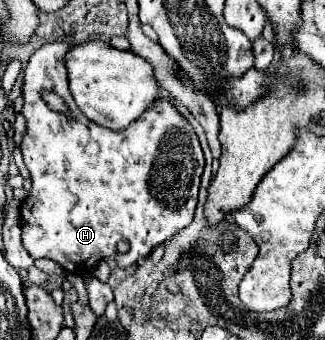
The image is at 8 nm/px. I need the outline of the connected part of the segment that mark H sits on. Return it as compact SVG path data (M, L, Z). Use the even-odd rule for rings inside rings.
M53 42L53 44L47 44L43 48L39 48L27 62L27 68L23 72L23 88L21 88L21 94L23 94L23 108L21 108L21 116L25 116L25 126L27 126L27 132L23 136L23 142L21 142L21 152L23 152L23 158L25 158L25 166L27 170L31 172L31 194L21 202L21 230L23 230L23 246L27 248L27 252L33 256L33 258L49 258L53 262L57 262L65 272L69 274L79 274L79 276L85 276L89 274L91 270L85 270L85 266L95 266L99 260L105 260L105 258L113 258L117 260L117 266L119 268L129 268L133 266L135 262L143 260L149 256L149 252L167 242L169 238L173 238L181 228L189 226L191 220L193 220L193 214L195 214L195 206L197 206L197 192L199 192L199 180L201 180L201 174L203 174L203 168L205 168L205 158L203 158L203 150L199 146L199 140L197 140L197 134L193 130L193 126L189 124L189 120L177 112L177 108L165 100L165 98L159 98L153 102L151 108L147 108L143 112L141 118L137 118L133 124L129 124L129 128L125 130L109 130L109 128L101 128L97 124L93 124L91 120L87 120L79 108L75 106L73 102L73 96L69 92L69 86L67 86L67 70L65 70L65 54L71 46L67 44L61 44L61 42ZM43 92L57 92L63 102L69 106L69 116L63 114L63 112L57 112L57 110L51 110L47 106L47 102L43 100ZM119 240L129 240L131 248L127 254L121 254L117 252L117 242Z

